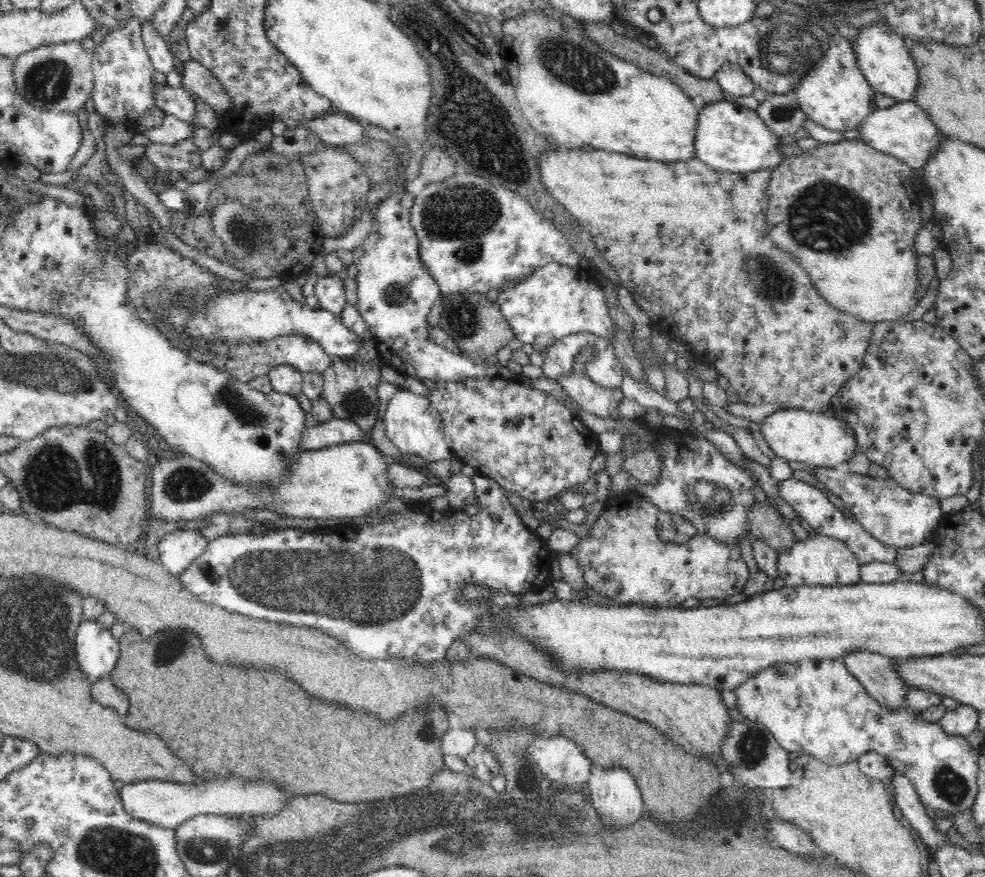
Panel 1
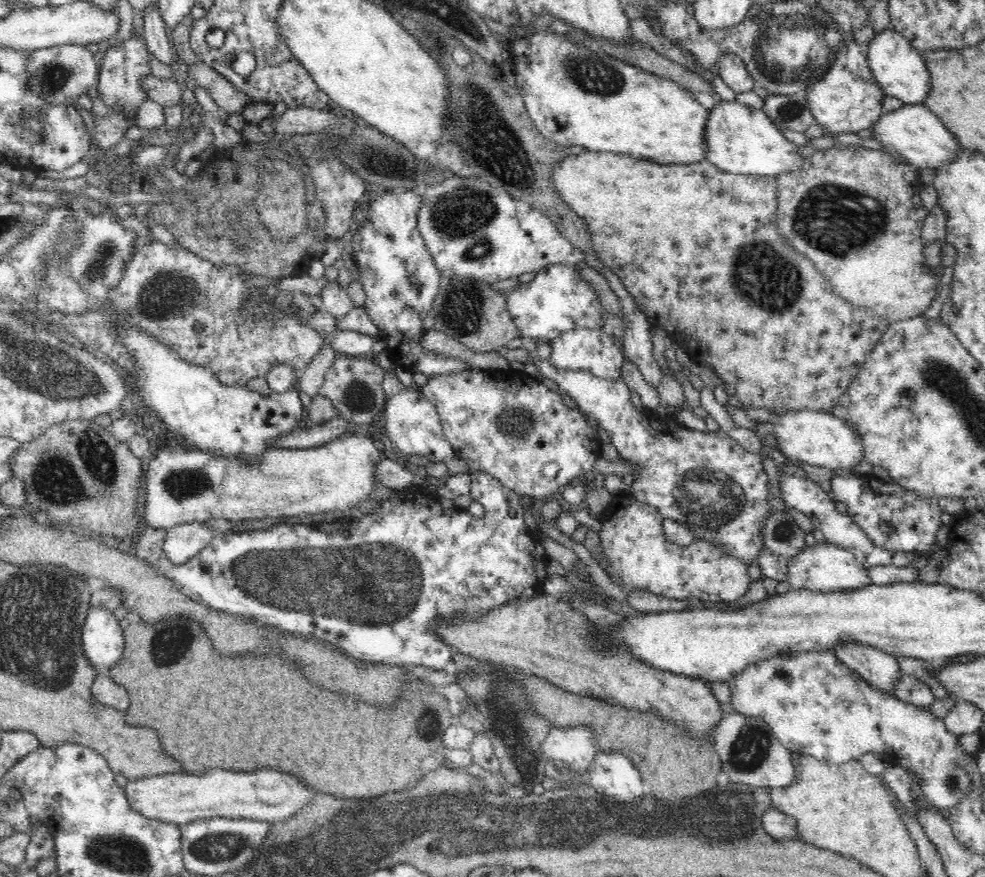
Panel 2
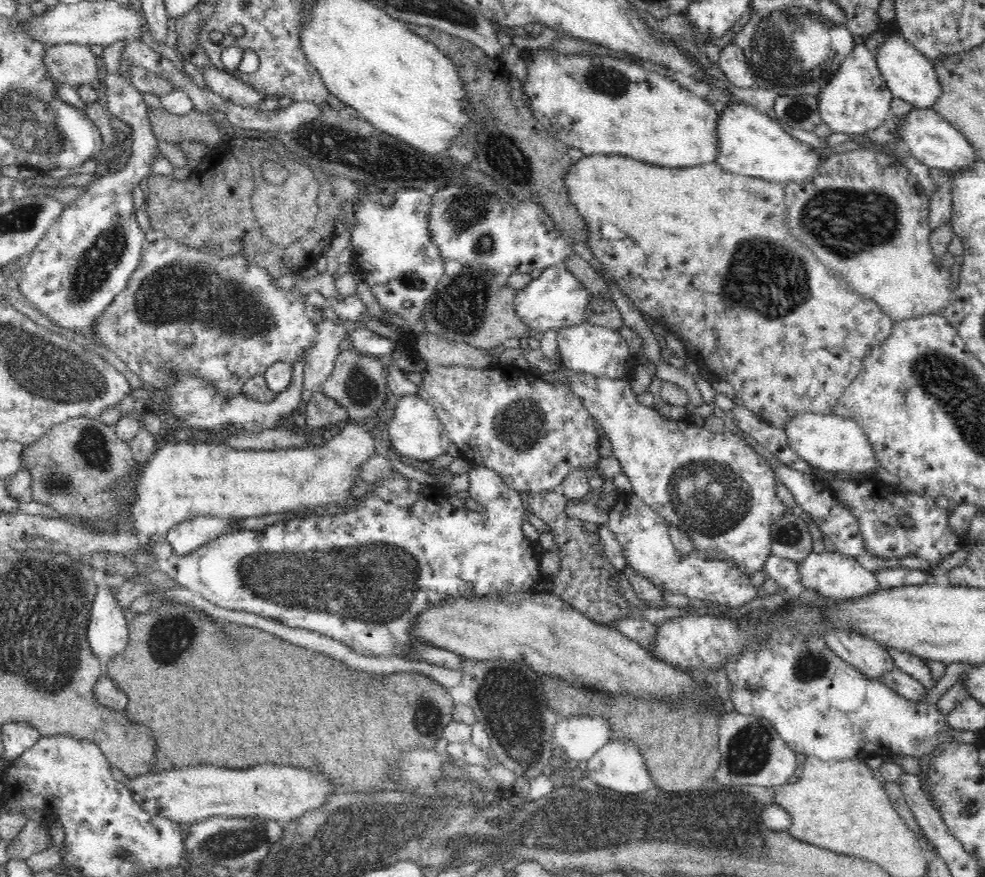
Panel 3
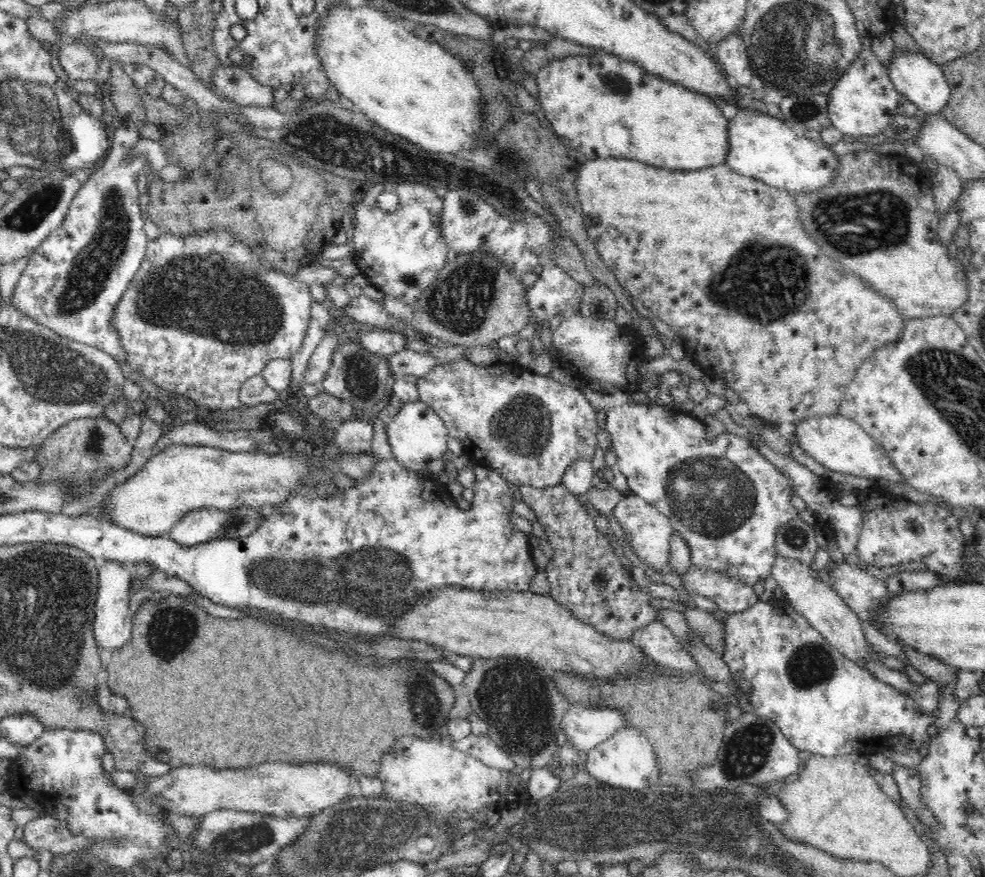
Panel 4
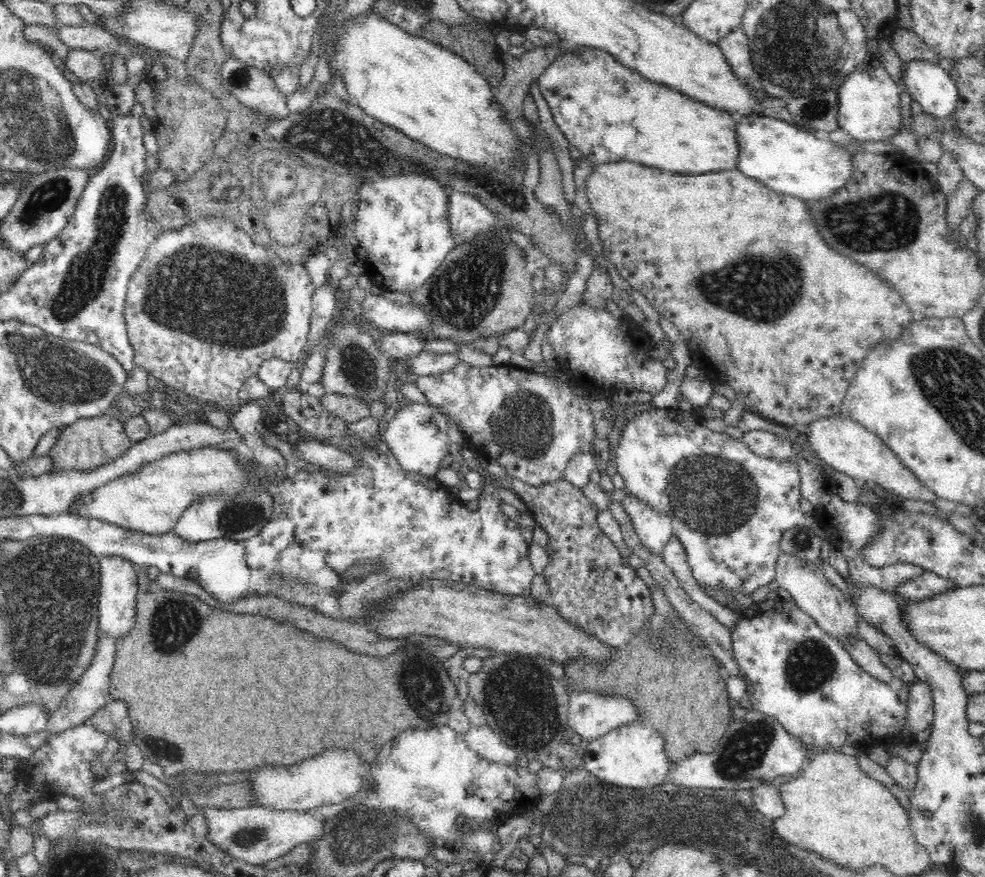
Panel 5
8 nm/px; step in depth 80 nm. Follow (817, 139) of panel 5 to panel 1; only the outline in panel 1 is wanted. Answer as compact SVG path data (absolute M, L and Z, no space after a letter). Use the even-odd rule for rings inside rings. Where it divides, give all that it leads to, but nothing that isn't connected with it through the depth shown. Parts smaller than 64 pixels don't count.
M720 101L707 103L697 116L695 157L717 171L756 172L775 169L786 156L781 151L781 138L774 134L754 109Z

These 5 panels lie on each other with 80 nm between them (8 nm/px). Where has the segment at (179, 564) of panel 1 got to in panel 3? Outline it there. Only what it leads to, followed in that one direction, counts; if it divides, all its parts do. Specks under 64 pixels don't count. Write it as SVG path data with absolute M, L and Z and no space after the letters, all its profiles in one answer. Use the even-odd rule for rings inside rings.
M198 514L198 516L190 518L190 520L184 520L184 522L173 526L162 538L170 544L171 549L174 550L176 554L186 556L186 554L190 554L190 552L198 550L198 548L200 548L203 544L218 538L221 534L237 531L232 530L232 527L230 526L240 519L244 518L220 518L219 516L200 516Z

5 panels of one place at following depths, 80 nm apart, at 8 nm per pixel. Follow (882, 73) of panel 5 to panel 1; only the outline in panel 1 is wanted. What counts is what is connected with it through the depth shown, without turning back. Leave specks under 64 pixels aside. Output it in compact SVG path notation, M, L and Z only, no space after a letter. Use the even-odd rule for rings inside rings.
M839 33L831 36L824 56L813 64L793 93L800 109L830 130L857 129L868 114L877 109L873 101L876 92L859 69L853 44Z

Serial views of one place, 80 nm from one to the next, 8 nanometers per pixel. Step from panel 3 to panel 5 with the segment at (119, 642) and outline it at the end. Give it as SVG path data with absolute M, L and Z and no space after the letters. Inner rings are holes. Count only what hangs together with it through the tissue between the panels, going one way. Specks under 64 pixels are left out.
M102 556L100 560L100 596L98 599L98 614L99 614L99 625L98 631L102 634L107 634L112 638L118 639L126 634L130 634L132 626L134 626L136 616L136 595L138 594L138 588L143 587L141 583L138 584L138 565L124 560L121 556Z

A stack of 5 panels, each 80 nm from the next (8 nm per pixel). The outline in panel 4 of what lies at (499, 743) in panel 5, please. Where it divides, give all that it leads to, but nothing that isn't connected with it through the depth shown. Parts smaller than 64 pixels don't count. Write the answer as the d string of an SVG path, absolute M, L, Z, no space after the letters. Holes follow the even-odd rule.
M466 736L462 740L454 741L452 746L456 750L477 758L480 762L487 764L490 768L500 770L511 770L515 768L514 761L507 752L504 752L498 745L498 741L487 736Z

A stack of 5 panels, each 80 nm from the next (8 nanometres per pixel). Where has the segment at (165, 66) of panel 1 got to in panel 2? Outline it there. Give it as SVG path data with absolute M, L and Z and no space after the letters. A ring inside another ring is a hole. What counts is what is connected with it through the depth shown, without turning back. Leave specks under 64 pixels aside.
M158 3L150 6L143 14L145 43L148 52L162 64L170 66L172 62L172 48L169 30L163 18L159 15Z

